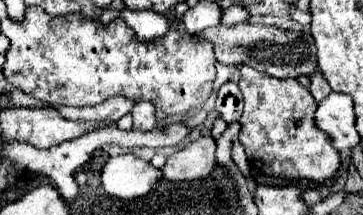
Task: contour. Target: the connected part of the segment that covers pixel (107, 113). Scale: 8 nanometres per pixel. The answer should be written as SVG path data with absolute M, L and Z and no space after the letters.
M114 96L108 98L104 104L92 106L92 108L68 108L68 106L60 106L58 112L60 116L68 118L68 120L88 120L88 122L104 122L102 128L108 128L112 124L116 124L122 116L126 116L132 110L134 102L122 96Z

